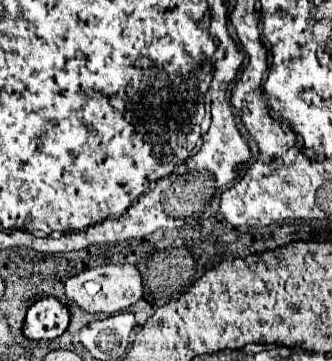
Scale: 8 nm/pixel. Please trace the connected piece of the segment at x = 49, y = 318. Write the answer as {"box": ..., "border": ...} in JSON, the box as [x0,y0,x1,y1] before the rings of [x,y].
{"box":[23,297,71,339],"border":[[[55,297],[39,299],[27,313],[23,333],[29,339],[55,339],[69,327],[71,311]]]}

